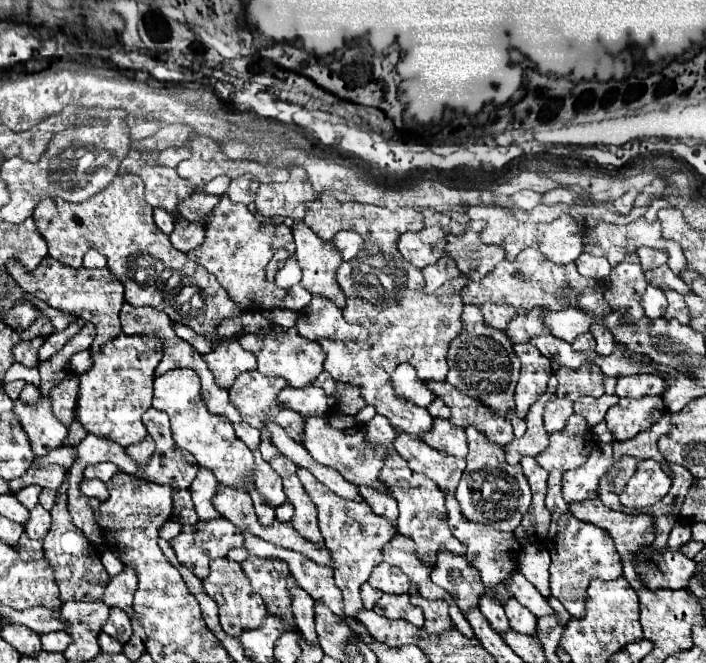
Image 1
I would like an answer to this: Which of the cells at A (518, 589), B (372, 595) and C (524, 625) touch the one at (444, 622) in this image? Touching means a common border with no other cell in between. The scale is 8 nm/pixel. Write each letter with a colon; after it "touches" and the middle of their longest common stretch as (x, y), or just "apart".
A: apart
B: apart
C: apart

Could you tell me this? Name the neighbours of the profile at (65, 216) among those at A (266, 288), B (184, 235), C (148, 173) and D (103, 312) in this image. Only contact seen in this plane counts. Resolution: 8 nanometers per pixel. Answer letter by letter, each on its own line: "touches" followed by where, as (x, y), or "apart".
A: touches (216, 278)
B: touches (176, 247)
C: touches (143, 183)
D: touches (119, 281)

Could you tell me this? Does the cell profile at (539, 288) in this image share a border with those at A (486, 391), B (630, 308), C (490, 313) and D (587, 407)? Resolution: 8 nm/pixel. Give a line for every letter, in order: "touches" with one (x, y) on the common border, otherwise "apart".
A: touches (470, 303)
B: touches (603, 296)
C: touches (500, 303)
D: apart

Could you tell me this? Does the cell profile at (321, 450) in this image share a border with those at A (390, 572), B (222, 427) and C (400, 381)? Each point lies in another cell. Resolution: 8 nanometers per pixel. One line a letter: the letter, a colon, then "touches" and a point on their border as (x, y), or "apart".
A: apart
B: apart
C: apart

